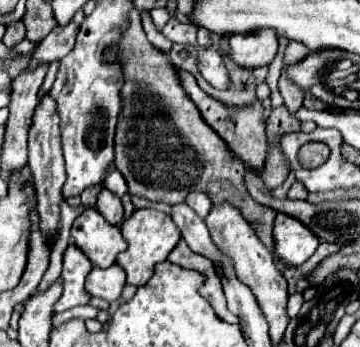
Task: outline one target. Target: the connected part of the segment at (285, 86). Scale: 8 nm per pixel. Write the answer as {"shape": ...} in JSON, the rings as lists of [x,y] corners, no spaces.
{"shape":[[[285,68],[281,70],[279,92],[281,92],[281,96],[283,96],[285,106],[289,108],[289,112],[295,114],[295,112],[301,108],[301,102],[303,102],[303,94],[305,94],[305,92],[301,92],[301,88],[299,88],[295,82],[289,82],[289,80],[285,78]]]}

